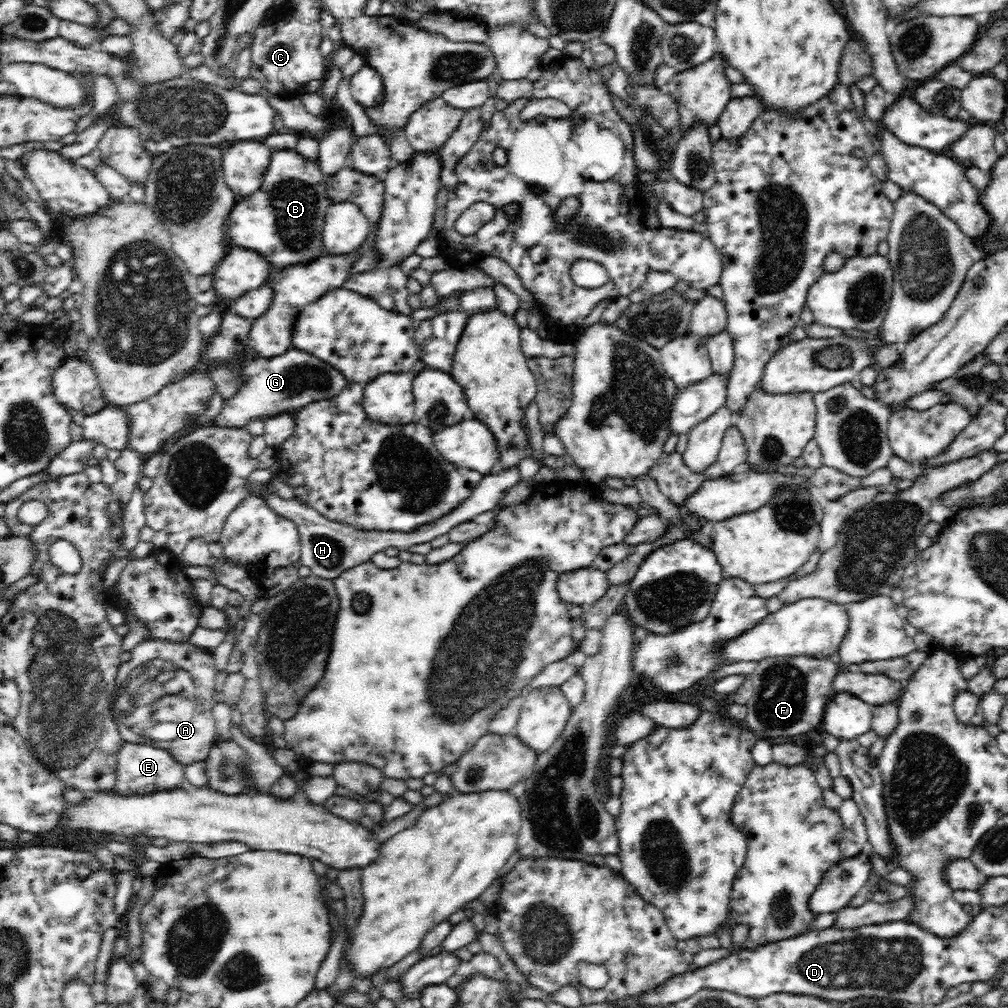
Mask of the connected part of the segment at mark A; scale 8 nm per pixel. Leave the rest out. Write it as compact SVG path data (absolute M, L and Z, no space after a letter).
M145 640L131 650L131 658L121 663L117 671L116 682L120 686L119 694L113 703L113 711L118 715L120 737L133 744L151 743L168 751L183 765L202 761L210 754L218 739L212 707L216 674L212 651L196 647L188 642L169 642Z

